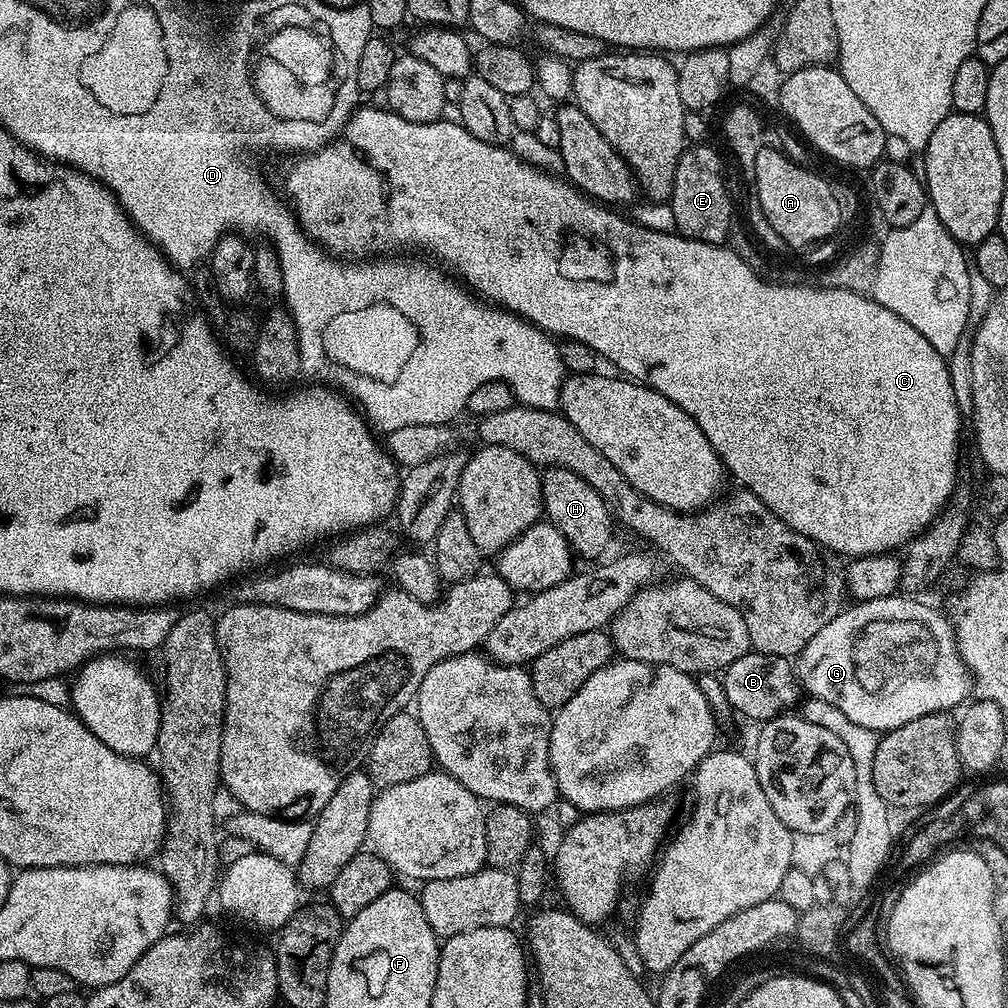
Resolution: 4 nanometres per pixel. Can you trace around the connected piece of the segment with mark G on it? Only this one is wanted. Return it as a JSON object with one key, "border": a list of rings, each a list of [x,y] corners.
{"border":[[[893,594],[887,600],[874,598],[849,603],[833,620],[826,622],[810,642],[806,642],[800,655],[795,657],[794,667],[796,679],[808,696],[838,706],[850,722],[888,720],[889,729],[905,726],[906,722],[922,715],[948,712],[955,704],[963,705],[973,687],[968,667],[956,645],[952,621],[941,609],[939,612],[908,594]]]}

